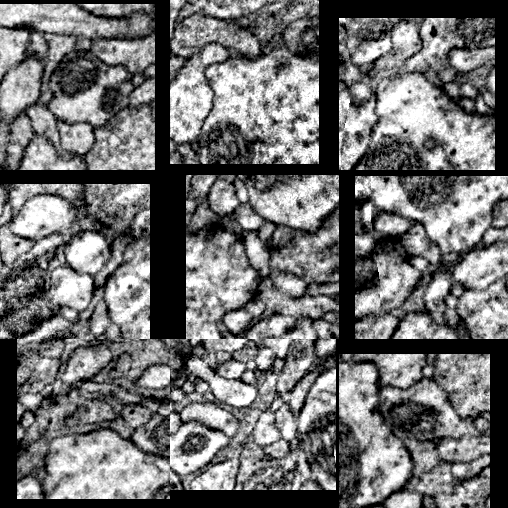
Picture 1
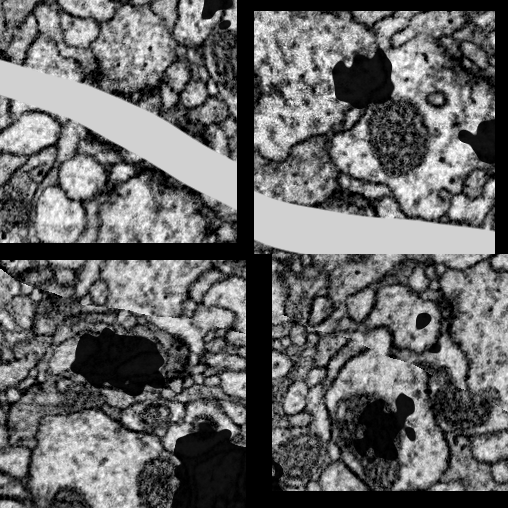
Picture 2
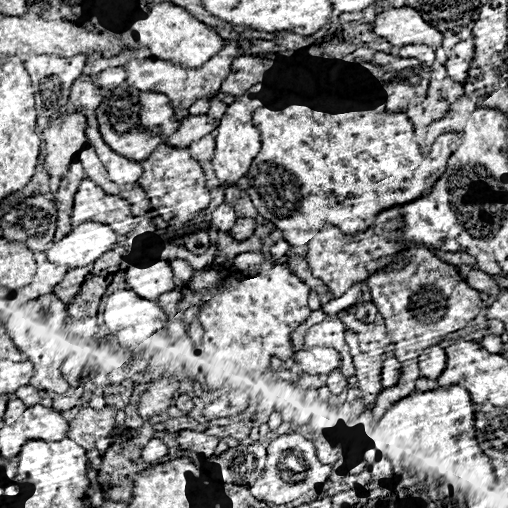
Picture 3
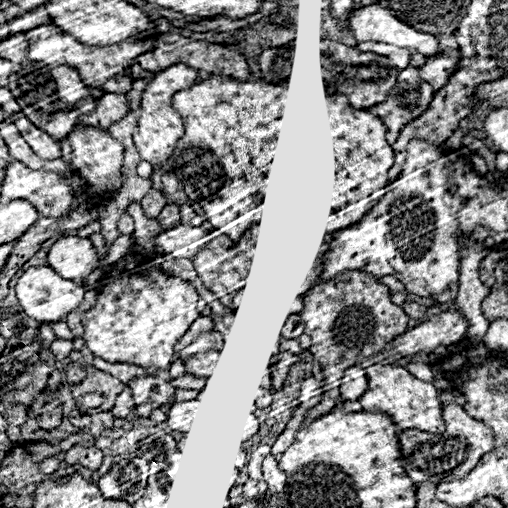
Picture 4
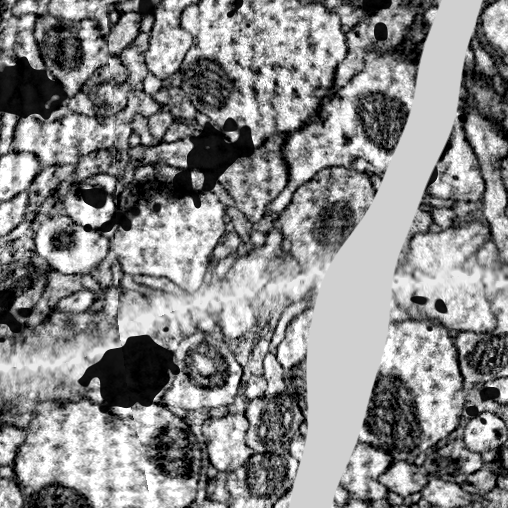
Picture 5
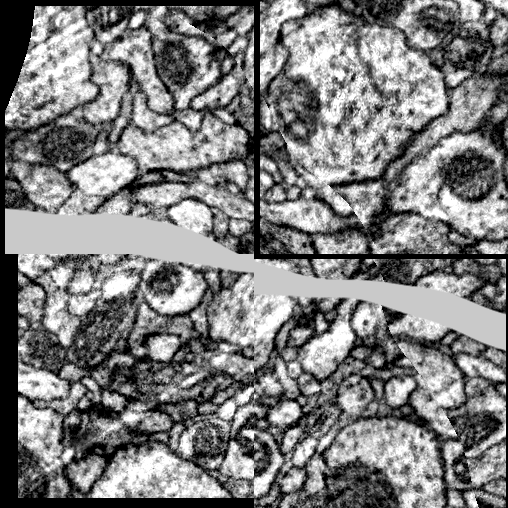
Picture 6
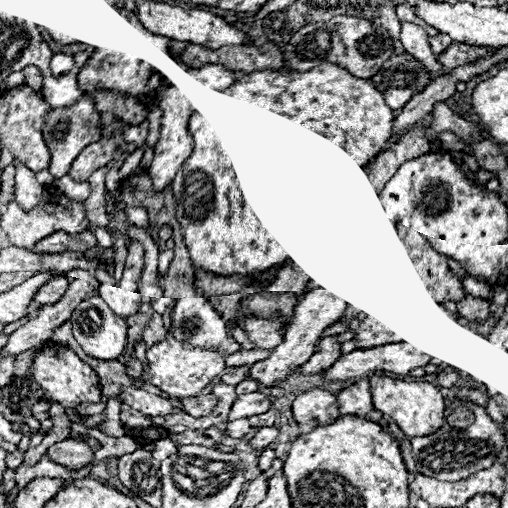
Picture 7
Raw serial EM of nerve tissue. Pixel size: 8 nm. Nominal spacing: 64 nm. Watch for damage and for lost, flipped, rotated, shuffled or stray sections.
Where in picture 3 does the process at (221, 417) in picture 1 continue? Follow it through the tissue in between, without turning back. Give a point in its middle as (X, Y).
(327, 454)

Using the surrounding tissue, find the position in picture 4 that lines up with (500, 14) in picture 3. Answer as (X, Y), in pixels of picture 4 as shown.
(479, 17)

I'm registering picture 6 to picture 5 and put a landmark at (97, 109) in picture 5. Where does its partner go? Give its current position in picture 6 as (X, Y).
(203, 124)

